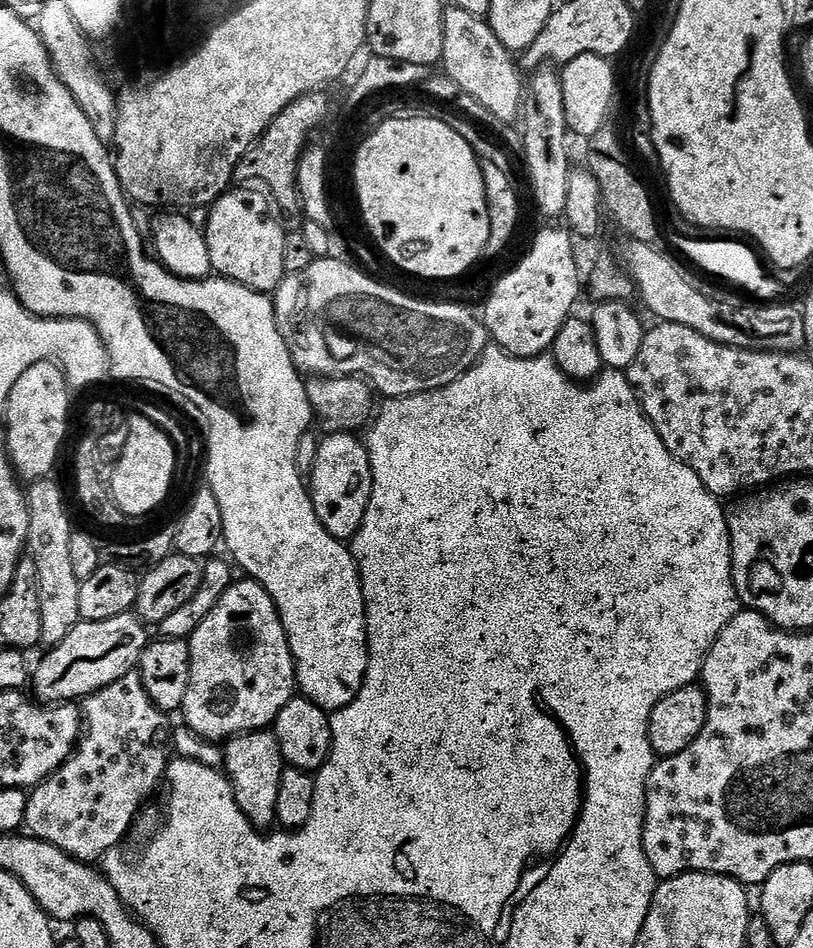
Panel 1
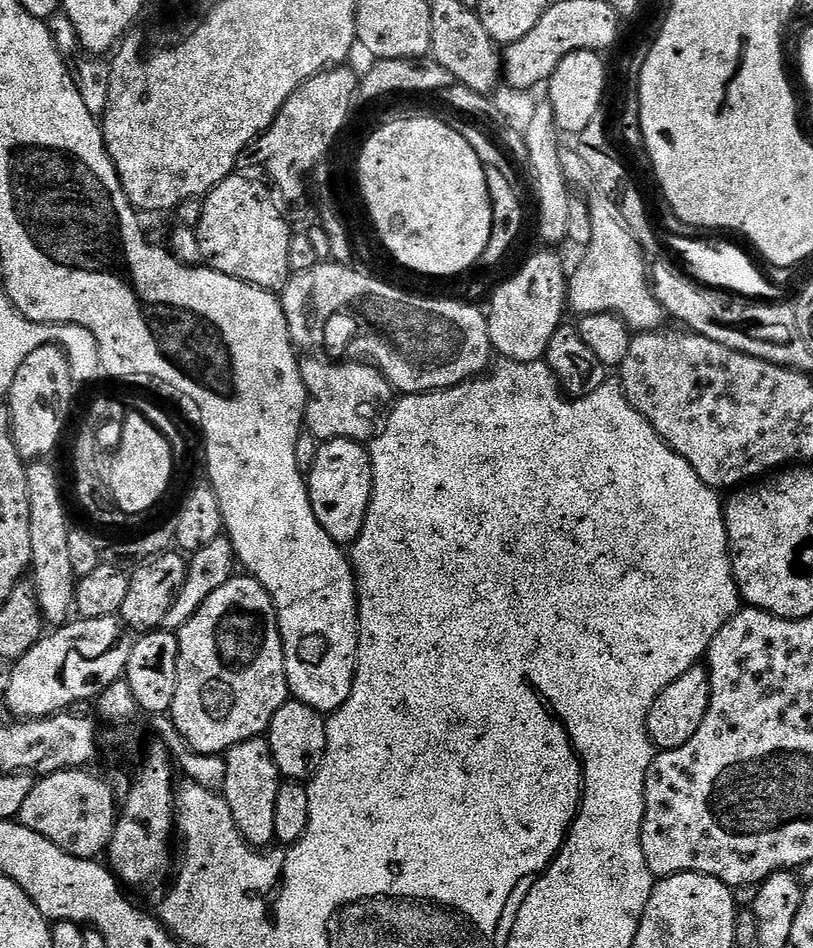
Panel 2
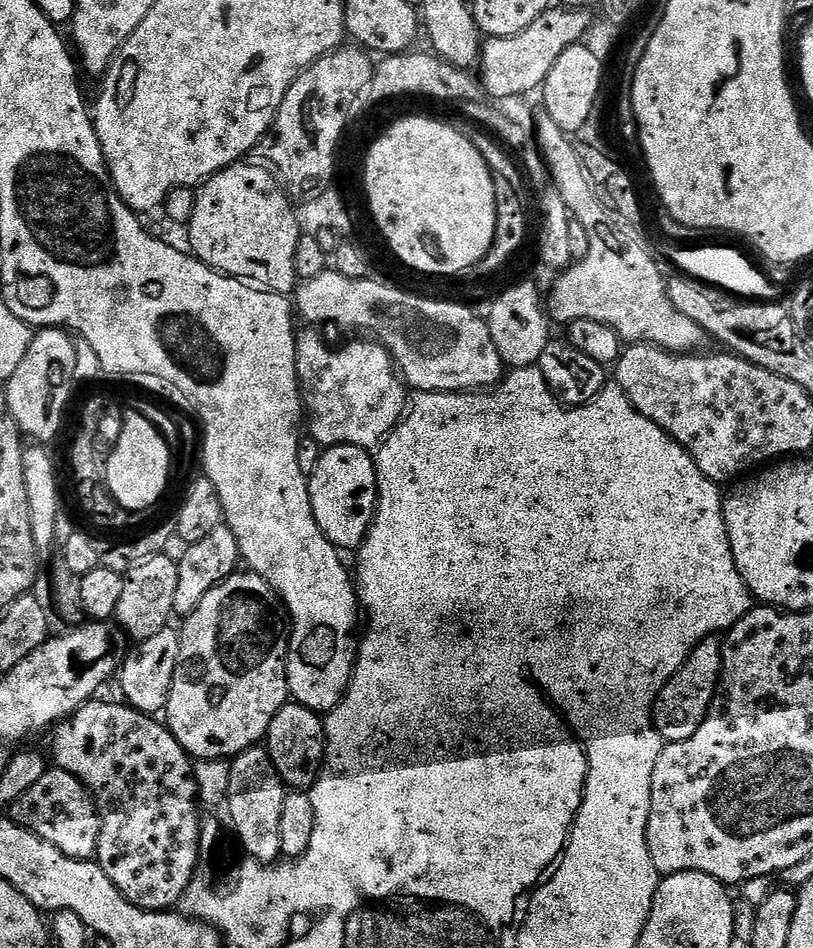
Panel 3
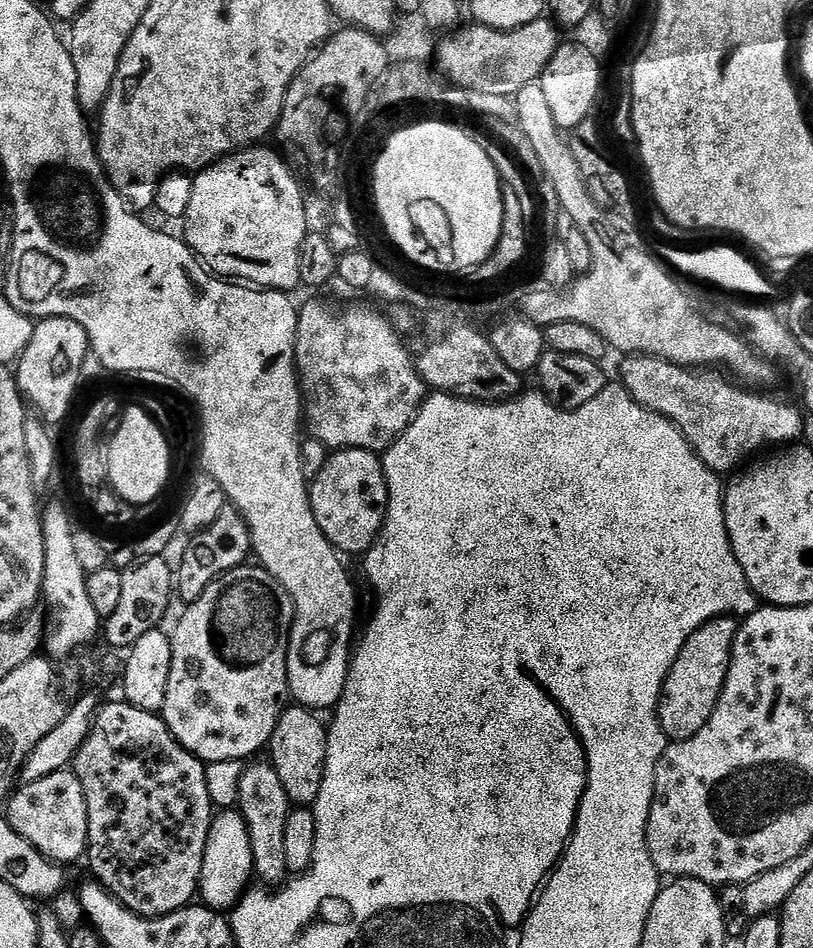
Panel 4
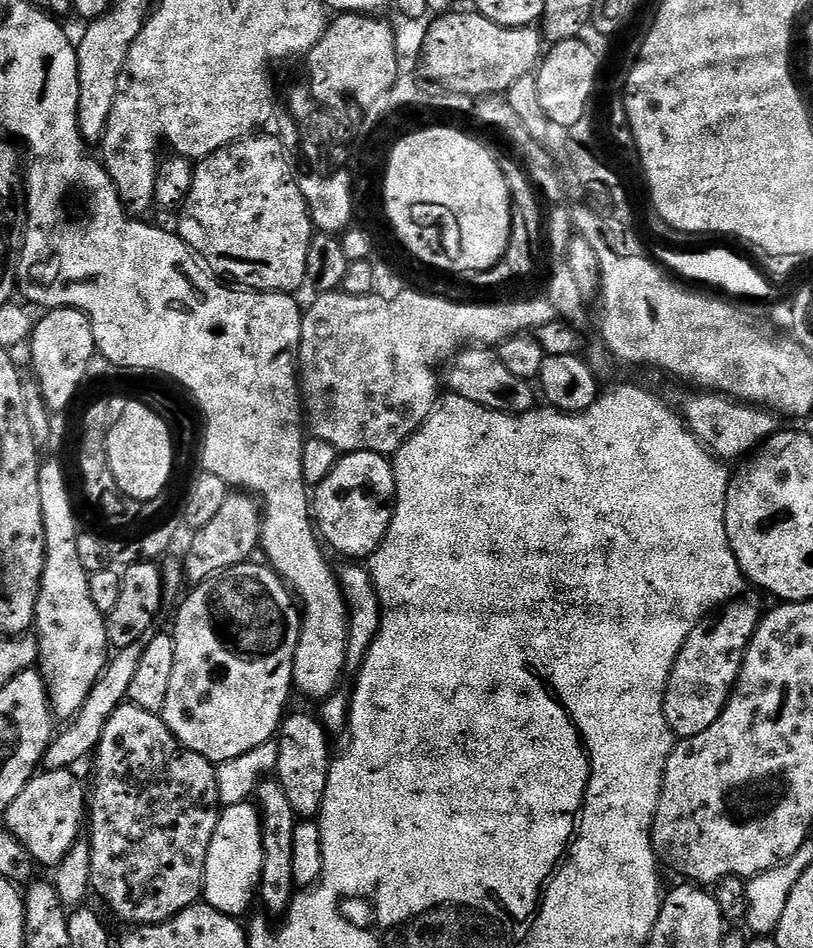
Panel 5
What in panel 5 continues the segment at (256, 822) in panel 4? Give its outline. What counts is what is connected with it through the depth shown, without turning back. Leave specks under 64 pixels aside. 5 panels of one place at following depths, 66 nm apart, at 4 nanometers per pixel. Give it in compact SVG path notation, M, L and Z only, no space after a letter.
M265 778L260 781L254 793L254 800L260 810L264 851L258 900L259 903L264 903L266 911L284 914L292 904L293 896L298 892L294 882L294 826L298 822L298 817L290 806L282 786L275 778Z

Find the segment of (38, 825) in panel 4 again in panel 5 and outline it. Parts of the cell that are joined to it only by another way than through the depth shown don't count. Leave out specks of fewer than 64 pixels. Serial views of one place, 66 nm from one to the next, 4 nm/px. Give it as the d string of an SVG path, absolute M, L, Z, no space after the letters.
M66 768L57 772L41 771L10 802L2 818L3 827L27 850L32 861L45 864L48 870L55 870L66 854L70 854L74 842L81 839L80 827L86 824L86 784L76 774Z

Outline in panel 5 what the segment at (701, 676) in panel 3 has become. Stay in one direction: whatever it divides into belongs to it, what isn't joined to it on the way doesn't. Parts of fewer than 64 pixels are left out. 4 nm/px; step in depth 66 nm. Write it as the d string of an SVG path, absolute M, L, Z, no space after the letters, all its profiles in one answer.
M737 598L707 617L686 638L682 650L672 667L664 691L664 713L670 730L677 738L697 736L702 730L714 726L718 714L732 696L738 674L742 670L744 655L750 638L762 619L761 609L756 609L745 598Z

